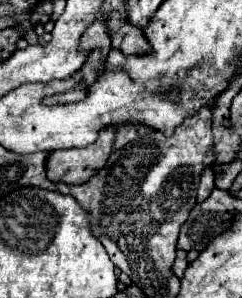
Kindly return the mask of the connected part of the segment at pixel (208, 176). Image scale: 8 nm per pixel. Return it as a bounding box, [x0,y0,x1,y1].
[196,166,214,200]

